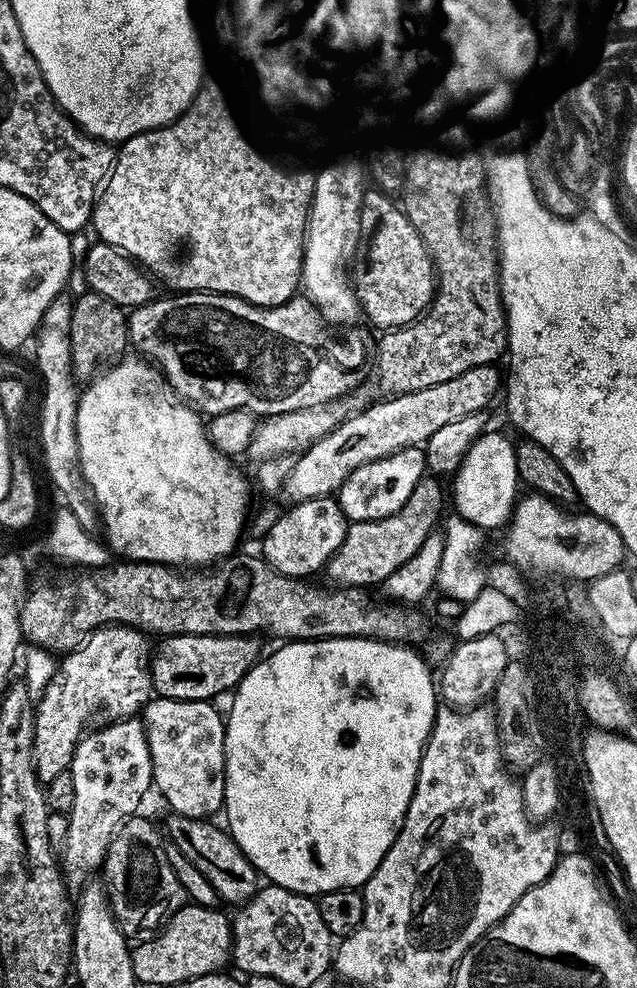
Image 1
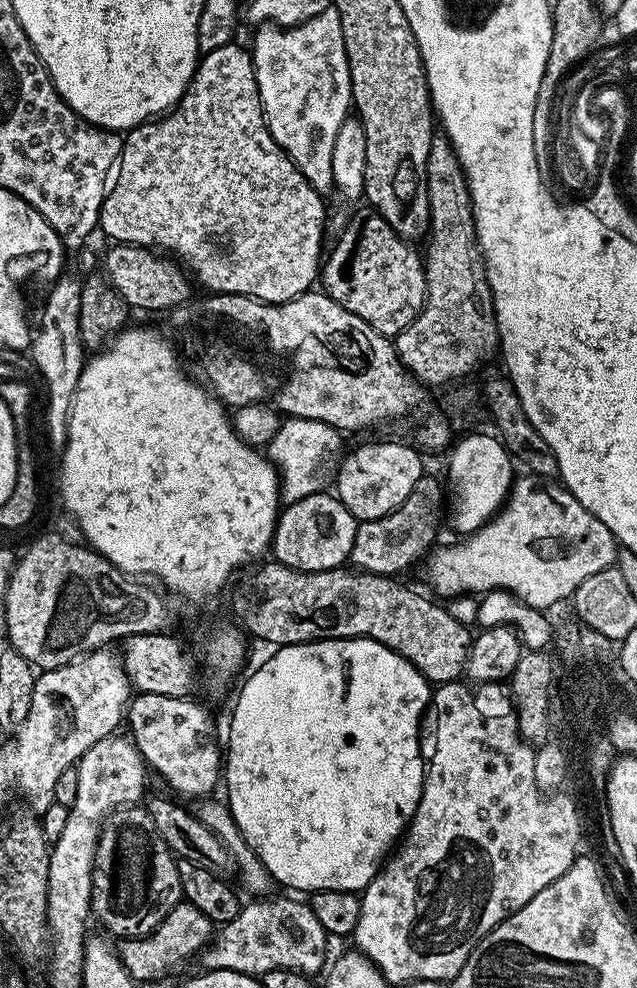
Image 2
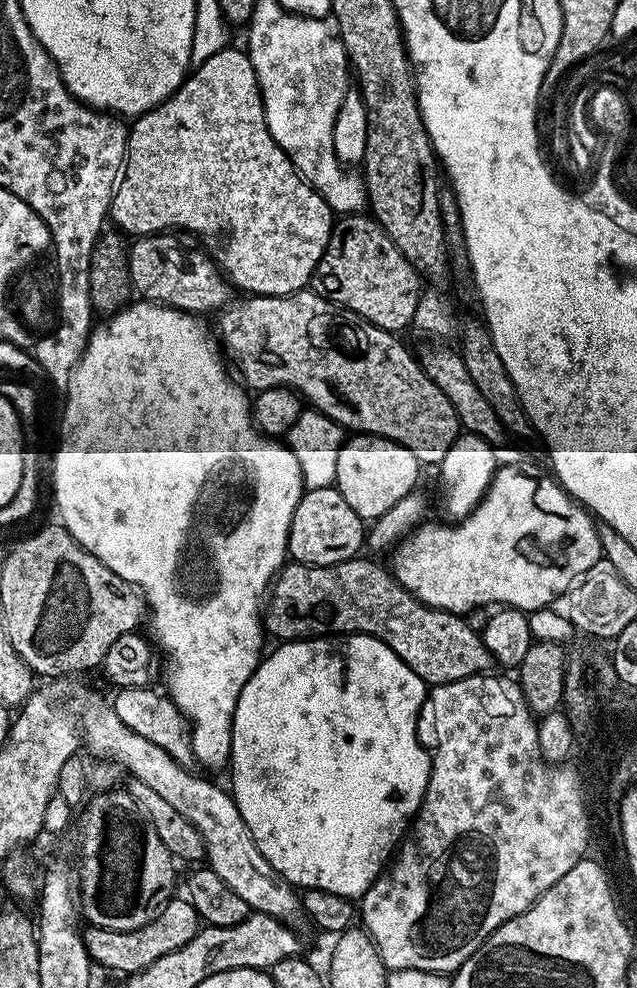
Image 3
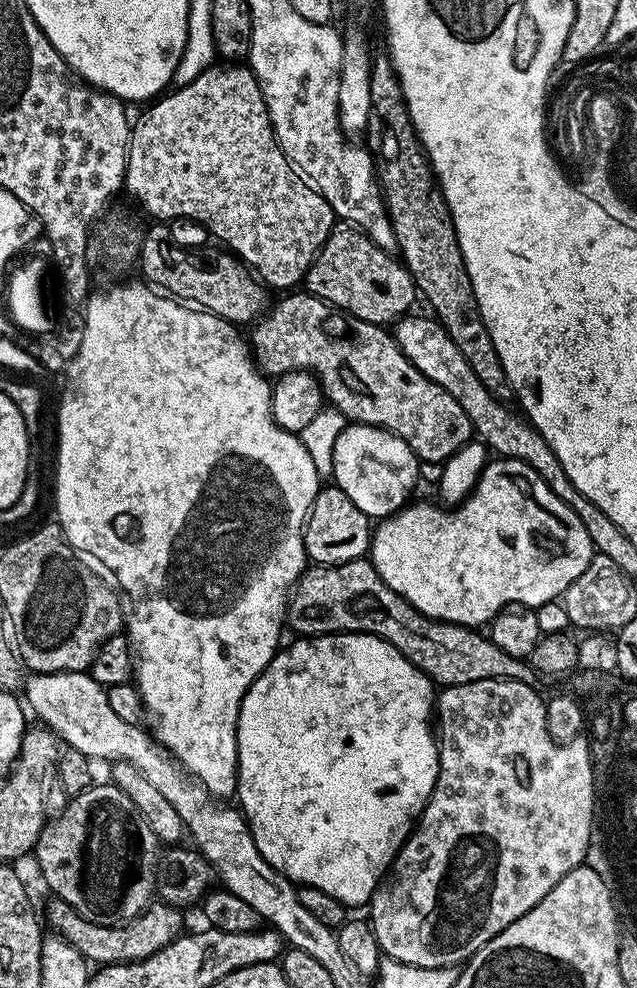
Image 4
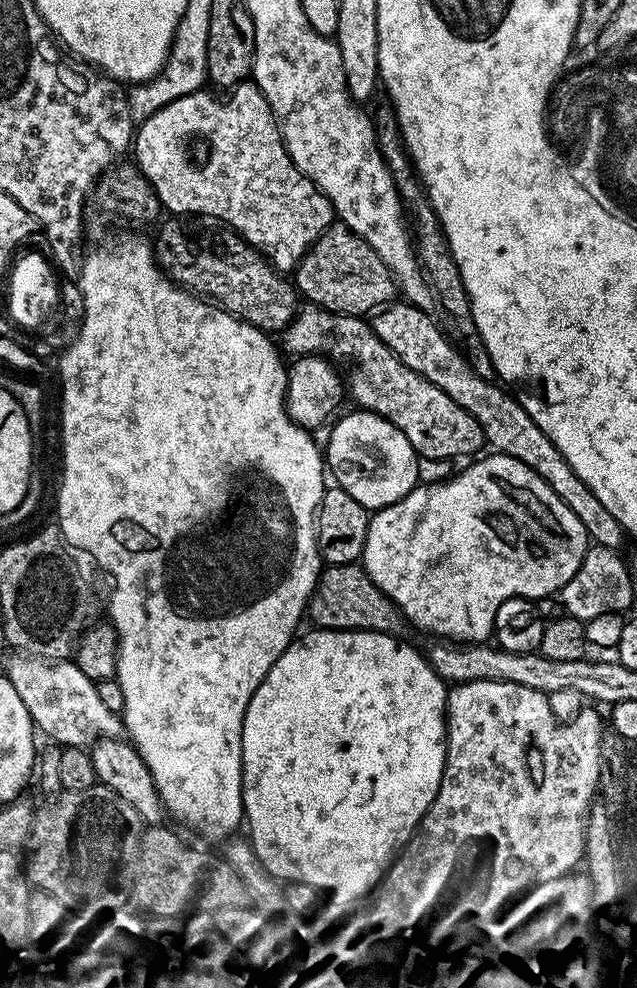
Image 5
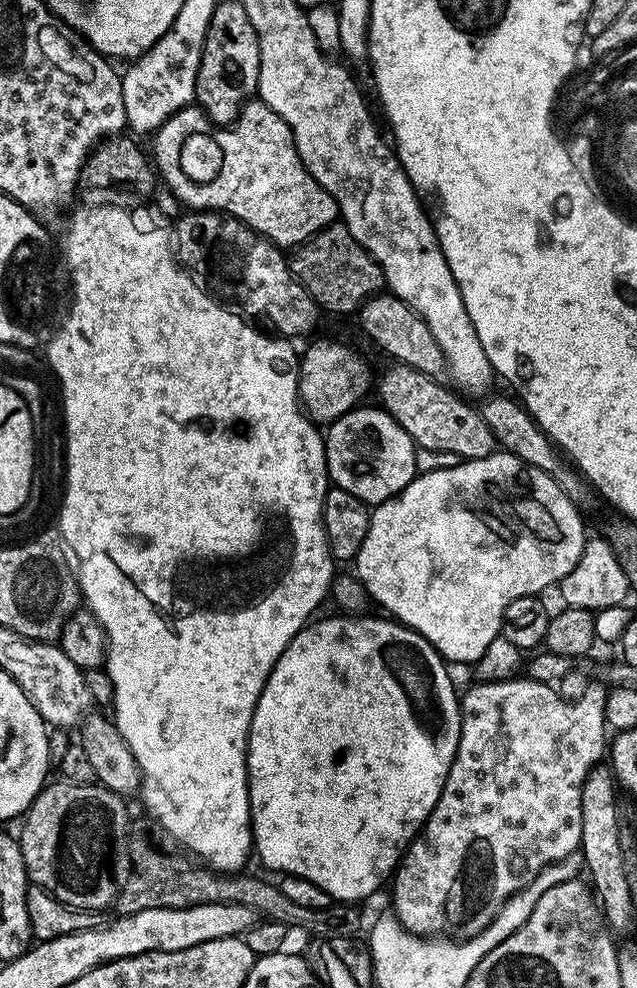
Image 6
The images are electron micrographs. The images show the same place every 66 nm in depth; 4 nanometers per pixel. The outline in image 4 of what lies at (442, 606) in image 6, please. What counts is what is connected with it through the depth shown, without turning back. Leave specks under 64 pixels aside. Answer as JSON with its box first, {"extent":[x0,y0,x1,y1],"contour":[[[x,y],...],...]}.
{"extent":[370,459,594,629],"contour":[[[489,459],[476,484],[473,485],[472,492],[460,504],[455,505],[451,510],[444,506],[439,507],[412,502],[401,508],[396,515],[381,519],[375,525],[372,533],[370,559],[374,570],[378,570],[382,582],[386,582],[386,586],[390,586],[390,590],[394,590],[394,594],[406,598],[406,602],[410,602],[410,606],[414,606],[414,610],[447,624],[460,624],[464,628],[479,629],[495,620],[509,606],[520,605],[528,610],[538,609],[546,602],[563,597],[566,589],[574,582],[574,578],[578,578],[578,574],[582,574],[582,570],[586,570],[586,566],[590,566],[594,555],[590,534],[586,534],[586,526],[582,526],[578,514],[574,514],[574,510],[570,510],[570,506],[566,506],[566,502],[562,502],[562,498],[558,498],[558,494],[554,494],[552,487],[535,470],[520,460]]]}

